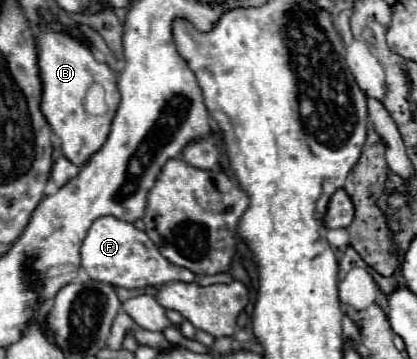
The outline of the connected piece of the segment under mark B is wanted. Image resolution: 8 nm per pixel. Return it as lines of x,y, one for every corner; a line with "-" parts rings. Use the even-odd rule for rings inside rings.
41,27
39,33
39,71
43,79
43,103
41,103
43,115
47,117
55,135
61,139
63,155
73,165
83,167
83,163
87,163
87,159
91,159
91,155
99,151
99,147
103,147
109,135
111,119
115,117
119,105
117,77
109,71
105,63
95,61
93,53
85,45
81,45
67,33
57,33
49,27
-
93,83
105,87
107,111
103,115
91,115
83,107
85,93

